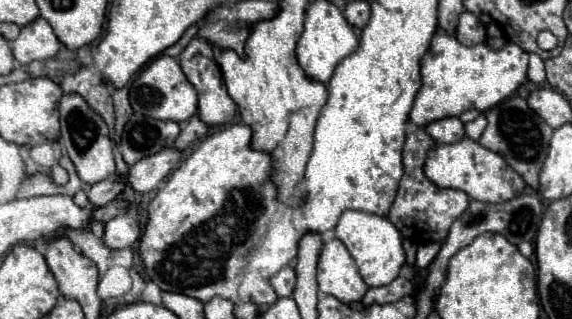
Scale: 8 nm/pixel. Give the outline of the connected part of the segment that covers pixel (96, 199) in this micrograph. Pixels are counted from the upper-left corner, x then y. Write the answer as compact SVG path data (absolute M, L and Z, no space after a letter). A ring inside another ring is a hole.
M102 180L102 182L94 184L94 186L90 186L88 202L90 202L90 206L106 206L108 202L112 202L122 192L122 188L124 188L122 182Z

